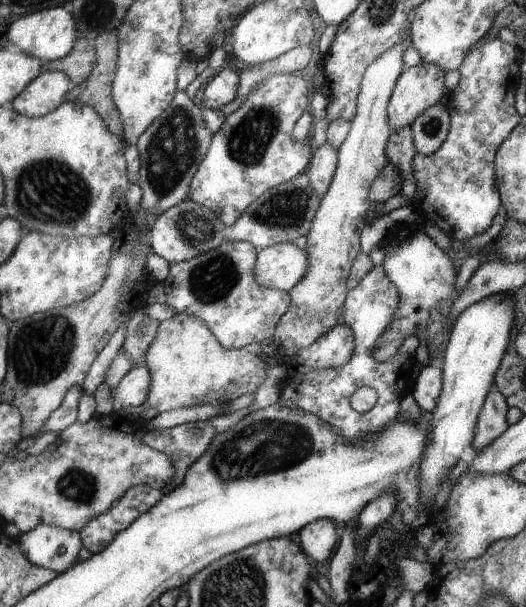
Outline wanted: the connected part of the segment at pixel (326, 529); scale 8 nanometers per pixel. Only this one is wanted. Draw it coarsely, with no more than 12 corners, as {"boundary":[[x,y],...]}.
{"boundary":[[308,523],[295,537],[319,567],[338,549],[341,526]]}

